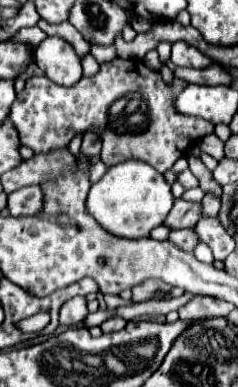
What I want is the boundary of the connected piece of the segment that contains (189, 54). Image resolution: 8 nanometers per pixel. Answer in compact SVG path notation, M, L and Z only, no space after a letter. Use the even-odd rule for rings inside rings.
M174 42L172 44L172 56L170 56L174 66L188 66L188 68L206 68L212 64L212 60L208 56L204 56L198 48L190 46L188 42Z

